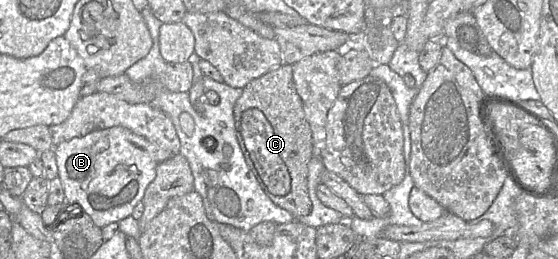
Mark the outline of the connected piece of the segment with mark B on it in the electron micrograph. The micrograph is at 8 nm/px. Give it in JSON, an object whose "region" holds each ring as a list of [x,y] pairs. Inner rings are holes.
{"region":[[[121,126],[93,131],[53,149],[64,201],[78,204],[100,229],[129,217],[156,177],[158,163],[149,142]]]}

